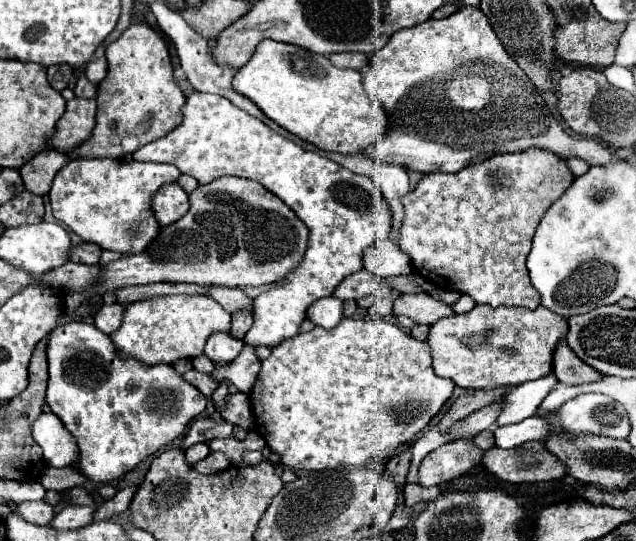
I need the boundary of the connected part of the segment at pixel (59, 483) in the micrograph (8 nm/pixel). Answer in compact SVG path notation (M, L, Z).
M48 467L40 479L38 479L46 489L52 489L52 491L66 491L66 489L72 489L76 485L82 485L86 479L84 475L80 475L74 467L64 467L64 469L52 469Z

